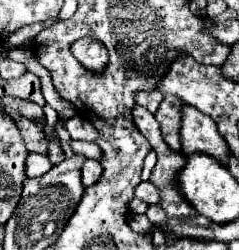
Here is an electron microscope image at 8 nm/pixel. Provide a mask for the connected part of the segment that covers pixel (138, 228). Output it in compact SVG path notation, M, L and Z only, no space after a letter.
M130 214L130 226L134 232L142 234L152 226L152 222L146 218L146 214Z

